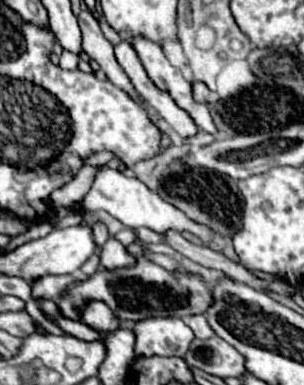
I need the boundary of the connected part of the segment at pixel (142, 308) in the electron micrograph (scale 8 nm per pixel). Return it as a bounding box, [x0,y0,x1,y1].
[58,244,212,320]

